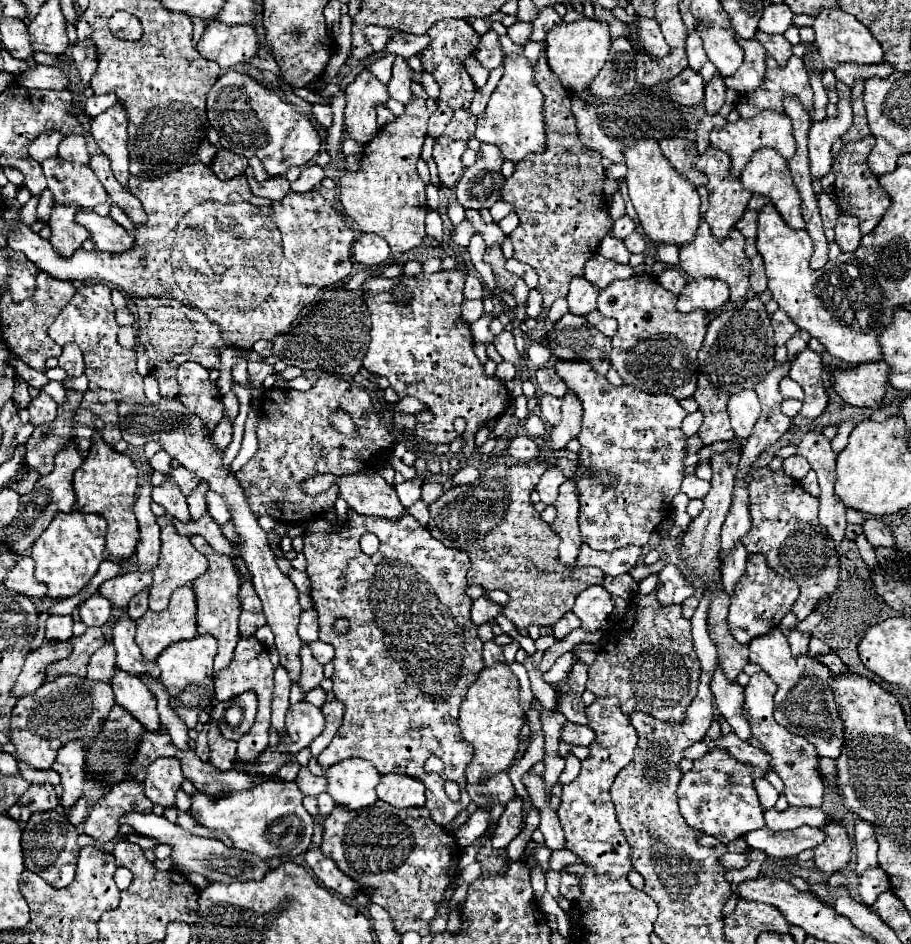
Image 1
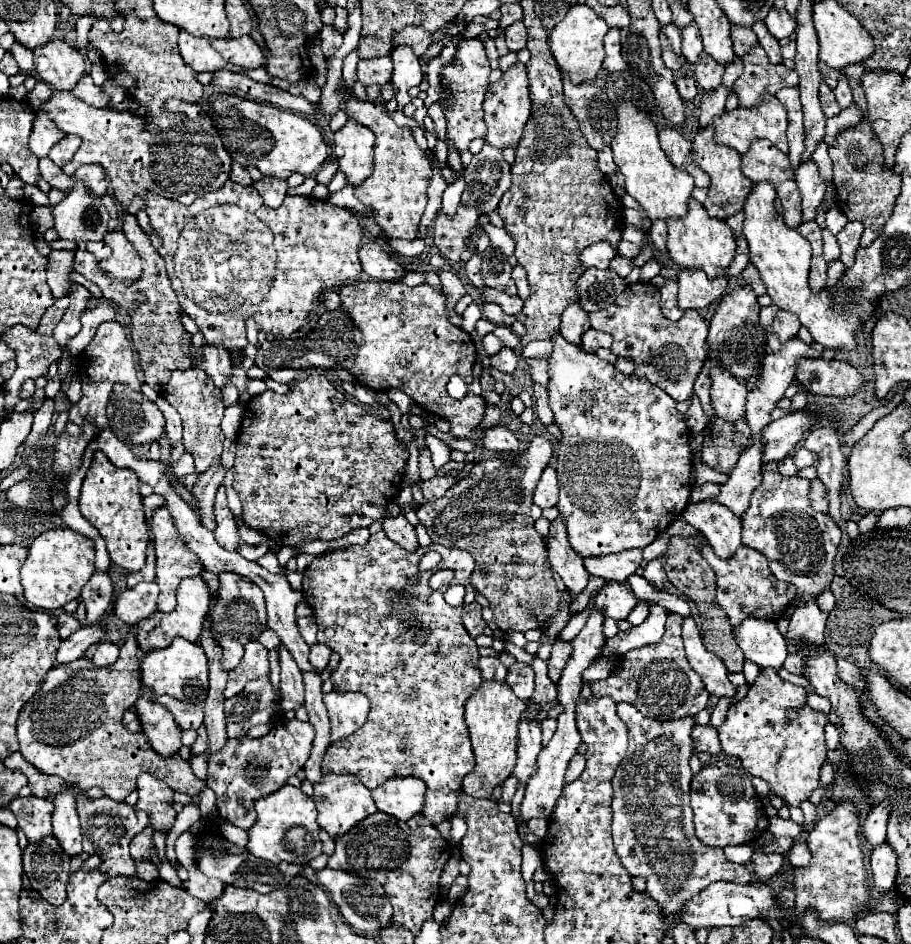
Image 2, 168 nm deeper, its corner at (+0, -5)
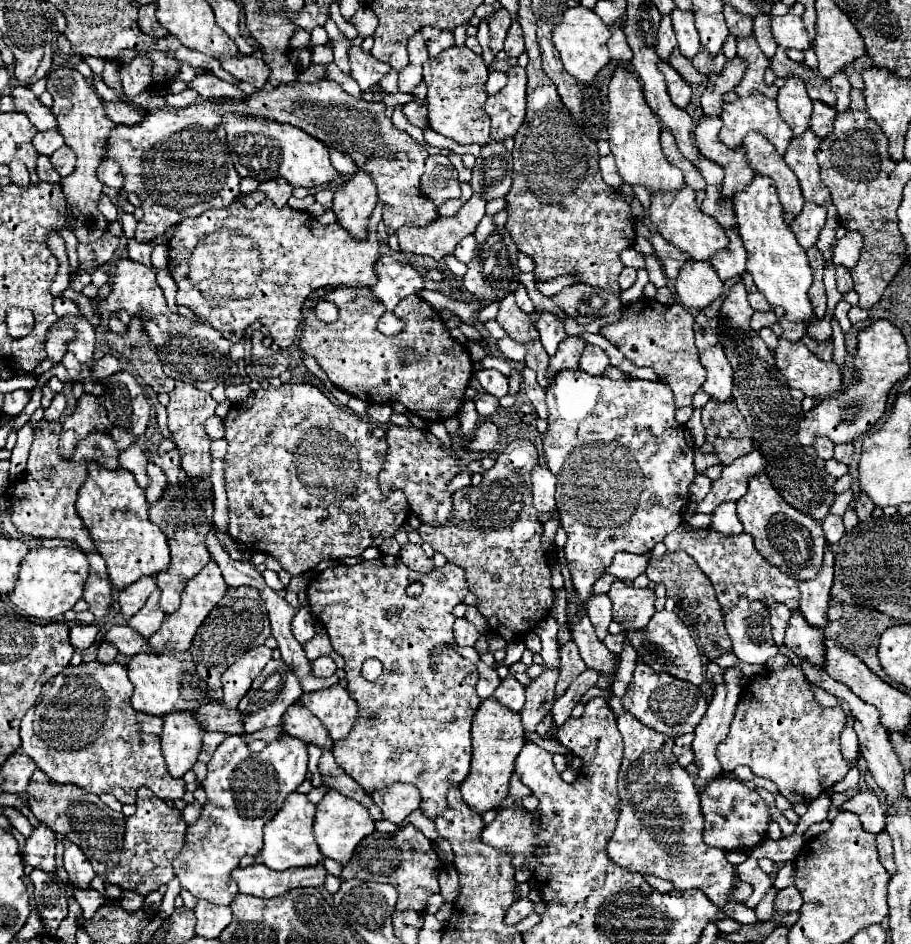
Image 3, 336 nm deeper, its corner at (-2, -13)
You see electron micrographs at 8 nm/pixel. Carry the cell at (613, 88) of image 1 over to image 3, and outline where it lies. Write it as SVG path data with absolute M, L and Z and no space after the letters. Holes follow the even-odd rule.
M617 25L611 27L611 37L607 41L607 47L609 47L613 61L617 61L617 63L629 63L631 61L631 49L625 41L625 33L621 27L617 27Z

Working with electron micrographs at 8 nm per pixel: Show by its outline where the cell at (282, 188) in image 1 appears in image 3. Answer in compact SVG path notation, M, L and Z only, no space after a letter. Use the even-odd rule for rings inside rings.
M271 179L271 181L265 181L259 185L259 189L263 193L267 193L267 197L277 205L277 207L285 207L289 197L291 197L291 191L293 187L289 185L289 181L285 179Z

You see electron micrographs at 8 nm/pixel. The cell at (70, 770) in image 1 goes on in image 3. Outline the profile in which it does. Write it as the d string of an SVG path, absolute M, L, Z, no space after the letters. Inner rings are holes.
M63 837L63 845L65 845L63 865L65 865L67 873L69 873L71 883L75 887L79 887L79 889L89 889L89 883L95 877L93 867L89 865L89 859L85 857L85 853L81 853L81 849L77 845L73 845L65 837Z

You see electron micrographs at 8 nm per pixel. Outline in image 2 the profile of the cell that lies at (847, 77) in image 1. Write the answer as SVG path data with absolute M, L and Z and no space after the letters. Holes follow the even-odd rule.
M819 63L819 71L821 71L821 75L823 75L823 81L833 89L833 87L837 85L837 79L839 79L841 71L839 71L839 69L831 69L831 67L827 67L825 63Z

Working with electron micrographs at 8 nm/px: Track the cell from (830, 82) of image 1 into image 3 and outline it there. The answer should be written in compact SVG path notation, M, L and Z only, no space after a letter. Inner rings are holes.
M821 101L813 103L813 115L811 115L811 123L809 129L813 129L813 133L817 133L817 137L827 137L833 129L833 121L835 121L837 111Z

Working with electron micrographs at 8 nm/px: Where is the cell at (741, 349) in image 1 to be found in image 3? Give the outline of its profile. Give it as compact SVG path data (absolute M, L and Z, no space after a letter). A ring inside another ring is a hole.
M737 281L737 283L731 287L727 299L723 301L721 313L725 313L727 327L751 331L749 321L751 321L751 315L753 315L755 311L753 311L753 307L751 307L749 301L747 301L747 291L745 291L743 281Z

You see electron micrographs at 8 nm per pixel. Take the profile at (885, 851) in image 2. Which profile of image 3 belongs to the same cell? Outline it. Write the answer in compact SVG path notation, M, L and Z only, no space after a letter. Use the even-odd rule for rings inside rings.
M881 831L877 835L877 851L879 851L879 861L881 865L887 869L887 873L891 875L895 871L895 863L893 863L893 847L889 841L889 835L885 831Z

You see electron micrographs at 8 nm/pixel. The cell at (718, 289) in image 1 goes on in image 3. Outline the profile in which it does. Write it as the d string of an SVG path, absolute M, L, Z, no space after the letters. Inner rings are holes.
M685 261L675 281L675 295L687 309L701 311L713 303L723 291L723 283L717 277L709 261Z

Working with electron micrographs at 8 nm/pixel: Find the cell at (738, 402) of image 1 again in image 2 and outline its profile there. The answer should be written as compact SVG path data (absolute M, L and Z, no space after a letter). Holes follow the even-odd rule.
M719 365L711 367L711 403L717 417L725 421L739 421L745 419L745 405L747 405L747 385L735 381L731 373L723 371Z

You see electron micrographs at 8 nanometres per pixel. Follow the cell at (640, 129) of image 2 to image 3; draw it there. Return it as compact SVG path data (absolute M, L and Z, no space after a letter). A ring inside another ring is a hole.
M617 65L613 77L609 81L609 147L617 161L619 173L629 185L643 185L649 191L677 191L685 185L681 169L671 165L659 145L661 123L659 117L649 109L643 89L635 73L627 71L627 67Z

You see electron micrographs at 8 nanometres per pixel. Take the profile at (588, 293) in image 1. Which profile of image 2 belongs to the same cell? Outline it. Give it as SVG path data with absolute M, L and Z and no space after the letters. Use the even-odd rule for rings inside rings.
M575 301L571 303L563 315L561 315L561 329L559 333L573 345L581 343L581 335L591 327L589 321L589 313L585 309L581 309L581 305Z

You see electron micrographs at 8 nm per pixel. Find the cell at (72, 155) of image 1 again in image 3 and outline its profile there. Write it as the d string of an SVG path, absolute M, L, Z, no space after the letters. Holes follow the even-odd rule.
M63 145L61 149L57 149L49 159L51 159L55 171L57 171L61 177L71 175L73 169L75 169L75 153L73 153L73 149L69 149L67 145Z

